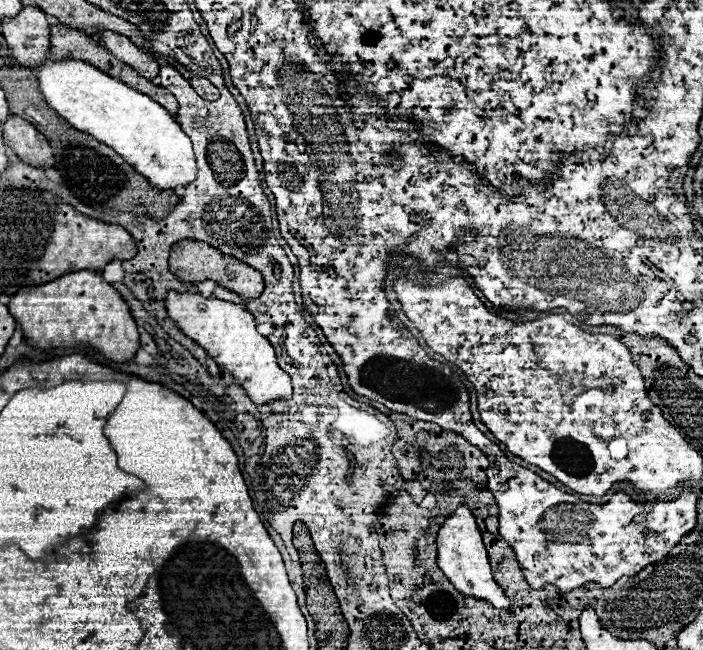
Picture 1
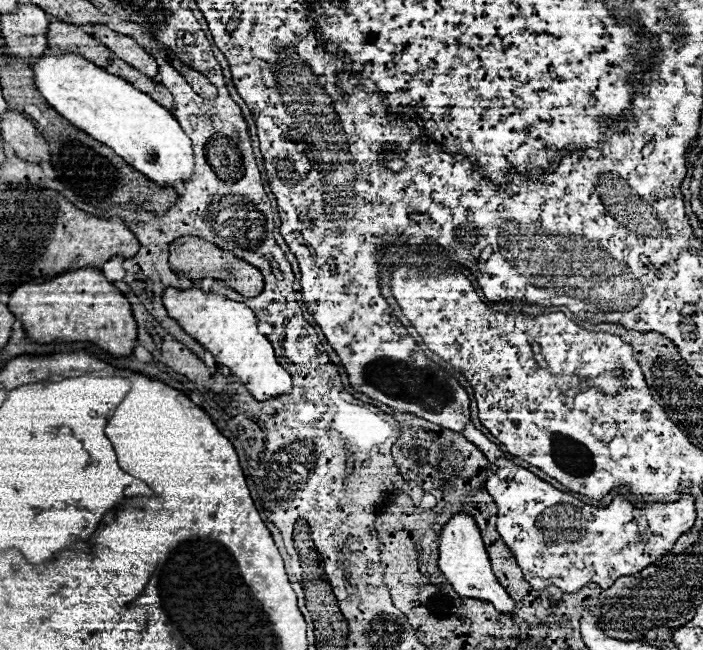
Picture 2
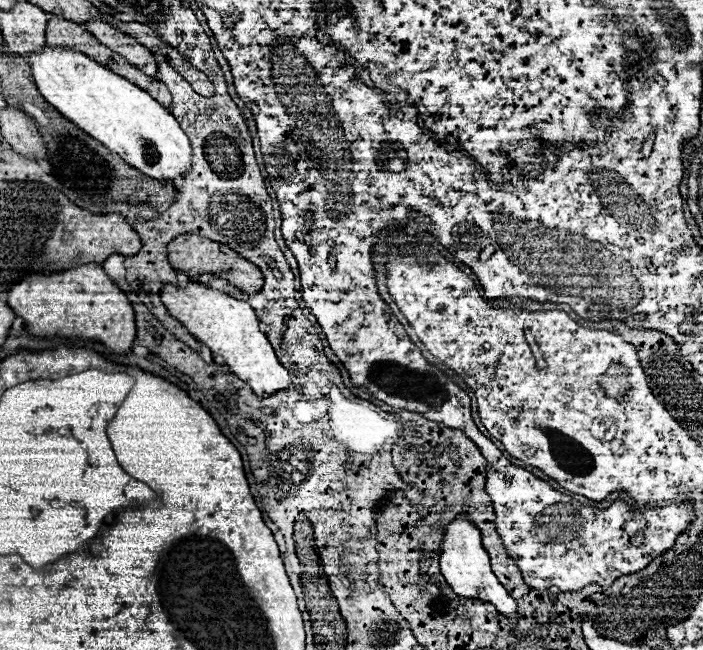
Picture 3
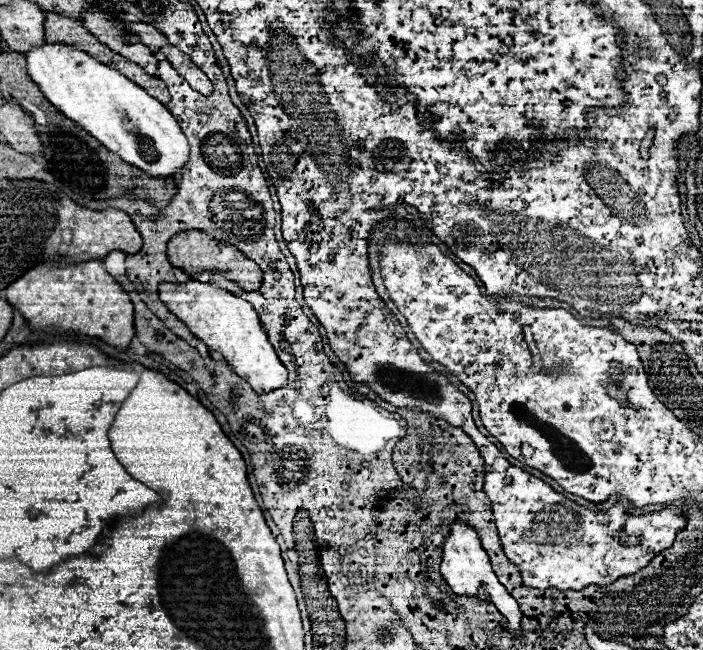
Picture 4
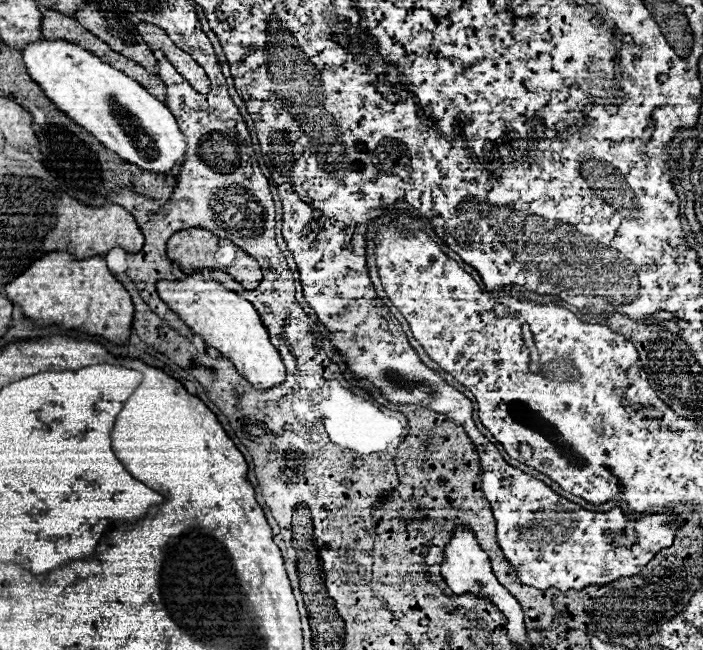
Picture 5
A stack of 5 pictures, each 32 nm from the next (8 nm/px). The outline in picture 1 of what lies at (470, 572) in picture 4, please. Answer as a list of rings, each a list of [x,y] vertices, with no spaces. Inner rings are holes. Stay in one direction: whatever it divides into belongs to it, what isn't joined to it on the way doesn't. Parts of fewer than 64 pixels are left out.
[[[460,506],[440,528],[438,532],[438,566],[444,572],[444,576],[456,586],[456,590],[464,596],[488,600],[494,608],[500,610],[510,610],[512,602],[506,598],[504,590],[496,584],[490,564],[488,564],[488,554],[482,544],[480,530],[476,526],[474,516],[466,506]]]

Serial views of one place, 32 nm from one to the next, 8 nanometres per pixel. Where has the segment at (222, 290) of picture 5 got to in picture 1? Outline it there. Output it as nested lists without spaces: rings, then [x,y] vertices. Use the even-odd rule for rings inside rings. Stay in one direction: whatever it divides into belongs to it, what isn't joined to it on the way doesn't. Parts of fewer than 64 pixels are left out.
[[[174,290],[166,294],[164,302],[168,316],[176,322],[176,326],[196,344],[200,344],[222,370],[230,372],[256,404],[266,404],[292,396],[290,376],[278,366],[272,346],[264,344],[264,336],[256,330],[254,316],[242,304],[226,302],[212,296],[204,298],[200,292],[180,294]]]

